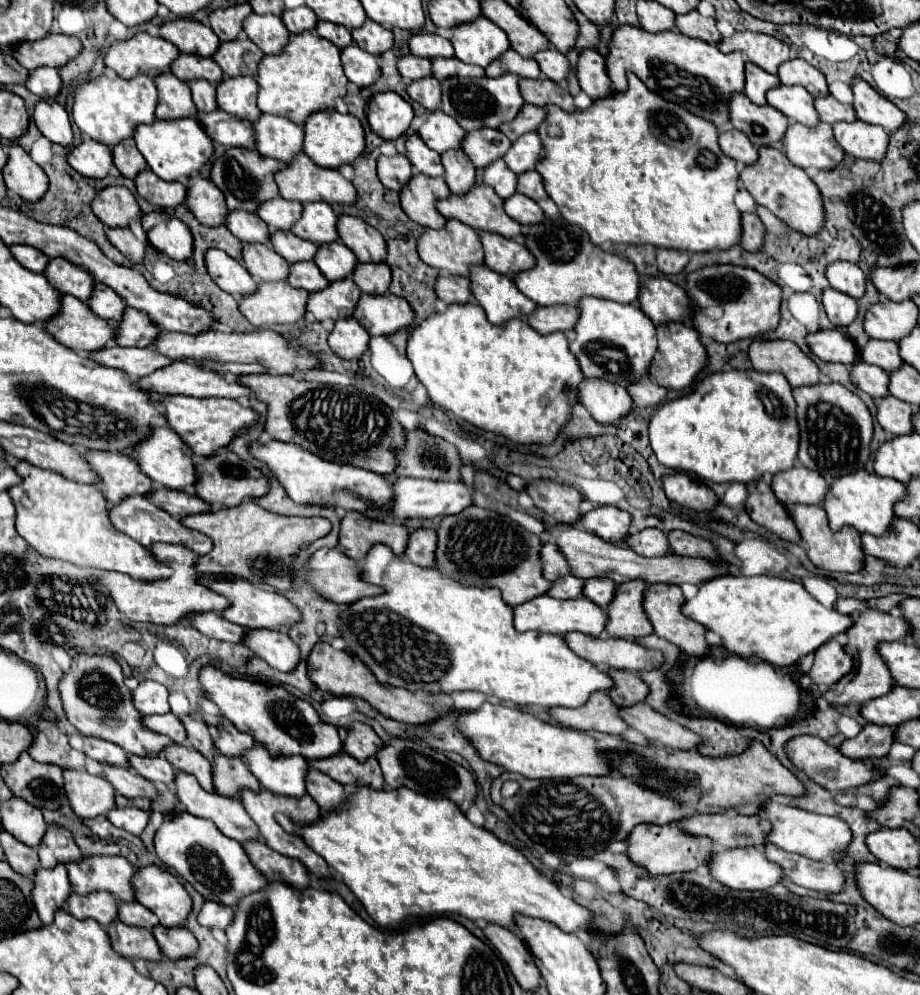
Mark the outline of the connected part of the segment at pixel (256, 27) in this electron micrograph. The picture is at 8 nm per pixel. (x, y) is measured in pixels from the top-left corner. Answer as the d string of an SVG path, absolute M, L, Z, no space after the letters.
M256 15L246 19L244 33L254 41L266 55L280 55L290 39L290 33L280 17L276 15Z

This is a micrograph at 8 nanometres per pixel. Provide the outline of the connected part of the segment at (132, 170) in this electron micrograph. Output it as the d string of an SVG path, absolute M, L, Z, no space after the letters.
M126 139L126 141L120 141L114 149L114 165L116 169L128 177L128 179L136 179L136 175L144 169L148 169L146 165L146 159L142 157L142 153L138 151L136 143L132 139Z

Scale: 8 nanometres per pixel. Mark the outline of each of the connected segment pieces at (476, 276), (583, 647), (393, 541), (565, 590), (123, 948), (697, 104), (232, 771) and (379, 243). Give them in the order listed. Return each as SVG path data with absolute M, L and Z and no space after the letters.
M486 265L470 269L470 281L474 299L494 325L504 325L510 319L526 319L538 307L516 287L510 277L498 275Z
M566 633L566 645L588 659L600 669L628 669L628 671L650 671L662 663L662 653L644 649L642 645L626 639L600 639L584 633Z
M346 511L340 521L338 545L354 561L362 561L374 543L384 543L396 555L402 555L406 541L408 529L396 521L374 521L358 511Z
M566 575L566 577L560 577L558 581L554 581L546 595L554 597L554 599L574 599L582 593L582 585L584 585L582 579L578 579L574 575Z
M114 921L110 929L106 929L112 941L112 947L118 955L126 959L144 959L144 961L164 961L164 953L160 951L152 931L134 929L122 921Z
M622 25L614 31L606 57L606 69L616 91L628 89L626 73L632 71L648 89L716 127L730 123L730 99L734 93L744 91L744 67L746 59L738 51L722 53L716 45L686 37L678 31L646 33L630 25Z
M218 755L218 761L214 763L214 787L224 797L240 797L242 789L260 791L258 779L252 775L252 771L246 767L246 763L238 757L226 757Z
M340 215L338 231L340 231L340 241L354 251L360 263L386 261L388 249L384 237L374 227L366 225L362 219Z

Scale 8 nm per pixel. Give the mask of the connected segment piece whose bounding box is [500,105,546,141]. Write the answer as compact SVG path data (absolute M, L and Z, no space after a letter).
M524 105L522 113L518 113L518 117L514 121L510 121L510 125L502 125L502 133L510 139L516 141L518 137L522 137L524 133L536 131L538 125L542 125L546 121L546 109L536 107L536 105Z

